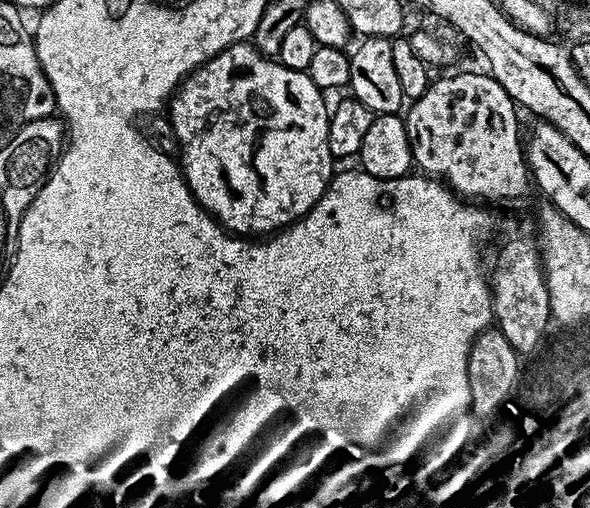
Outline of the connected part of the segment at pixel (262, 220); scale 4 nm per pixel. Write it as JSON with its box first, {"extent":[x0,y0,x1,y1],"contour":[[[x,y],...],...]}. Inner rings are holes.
{"extent":[170,42,334,238],"contour":[[[241,42],[231,44],[226,50],[222,50],[214,58],[210,58],[201,68],[194,69],[189,76],[180,81],[180,87],[176,89],[170,101],[170,117],[180,144],[178,163],[183,171],[184,180],[188,188],[194,194],[198,203],[206,209],[227,231],[245,238],[264,238],[269,234],[275,234],[293,224],[311,210],[322,198],[327,190],[329,182],[334,175],[334,158],[330,154],[330,142],[328,141],[329,105],[324,105],[325,93],[318,85],[308,77],[307,72],[290,70],[279,59],[263,56],[257,50],[255,43]]]}

